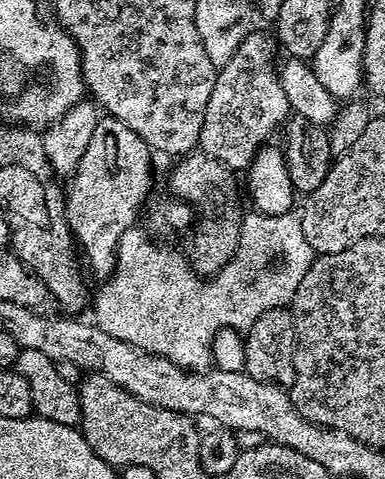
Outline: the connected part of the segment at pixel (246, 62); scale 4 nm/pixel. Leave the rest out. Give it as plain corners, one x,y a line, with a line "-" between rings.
252,30
246,35
232,62
217,71
198,139
201,155
231,170
248,169
257,152
271,139
269,136
278,127
279,131
292,116
290,103
278,80
276,64
274,68
275,37
258,31

